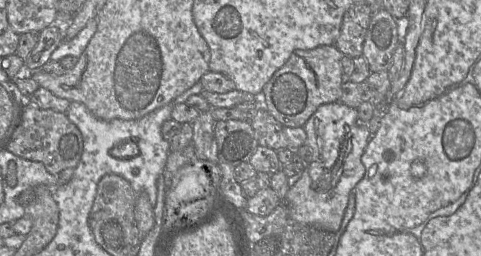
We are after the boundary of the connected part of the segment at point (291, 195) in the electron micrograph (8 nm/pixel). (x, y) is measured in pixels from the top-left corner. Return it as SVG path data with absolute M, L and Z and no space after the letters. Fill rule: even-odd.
M339 101L319 106L316 112L308 119L303 128L307 134L306 144L313 150L312 161L305 168L300 179L289 188L284 199L292 219L333 233L339 230L346 211L348 198L354 192L356 185L364 174L362 155L372 137L368 123L359 118L356 108L346 106Z

